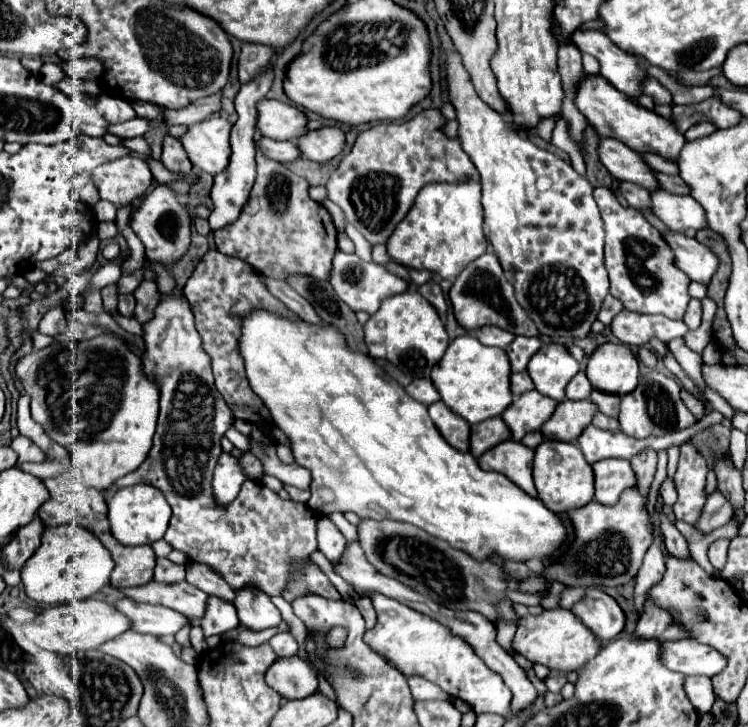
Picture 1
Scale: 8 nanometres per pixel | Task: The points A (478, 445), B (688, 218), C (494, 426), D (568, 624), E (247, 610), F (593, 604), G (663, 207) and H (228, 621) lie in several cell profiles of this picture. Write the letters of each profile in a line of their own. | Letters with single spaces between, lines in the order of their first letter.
A C
B G
D
E
F
H

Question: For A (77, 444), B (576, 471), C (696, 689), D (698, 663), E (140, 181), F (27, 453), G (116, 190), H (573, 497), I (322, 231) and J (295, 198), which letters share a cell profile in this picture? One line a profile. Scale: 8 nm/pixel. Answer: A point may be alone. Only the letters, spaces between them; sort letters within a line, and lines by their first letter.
A
B H
C
D
E G
F
I J

